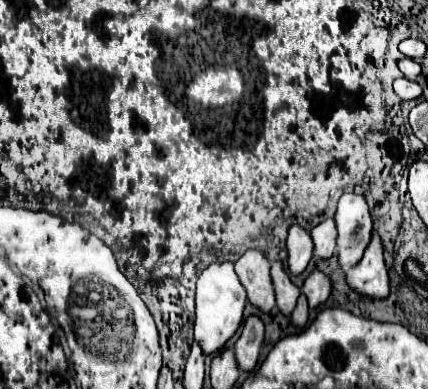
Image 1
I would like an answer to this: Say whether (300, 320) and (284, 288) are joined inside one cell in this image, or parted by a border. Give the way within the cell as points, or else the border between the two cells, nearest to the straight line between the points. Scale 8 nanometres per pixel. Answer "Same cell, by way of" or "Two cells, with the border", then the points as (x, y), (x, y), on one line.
Two cells, with the border (290, 317), (290, 315), (293, 313), (293, 310), (296, 308), (299, 296), (302, 293)

